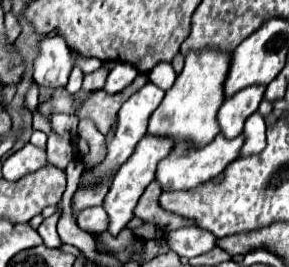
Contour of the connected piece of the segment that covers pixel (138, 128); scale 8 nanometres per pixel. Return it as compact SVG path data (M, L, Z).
M152 83L144 85L138 93L134 93L118 113L118 127L108 143L108 155L102 165L94 167L96 173L108 175L114 167L120 167L136 149L138 141L146 135L148 119L154 109L160 105L164 91Z

